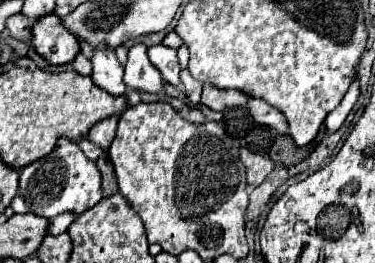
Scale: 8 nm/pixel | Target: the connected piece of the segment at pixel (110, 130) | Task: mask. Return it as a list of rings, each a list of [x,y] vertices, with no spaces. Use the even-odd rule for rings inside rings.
[[[110,116],[110,118],[104,118],[104,120],[96,122],[96,124],[90,128],[88,138],[90,138],[94,144],[100,144],[104,150],[108,150],[110,142],[114,140],[114,134],[116,134],[118,118],[120,118],[120,116]]]

